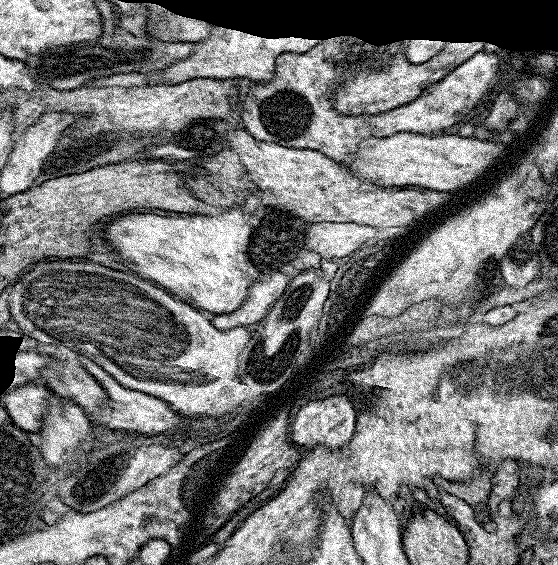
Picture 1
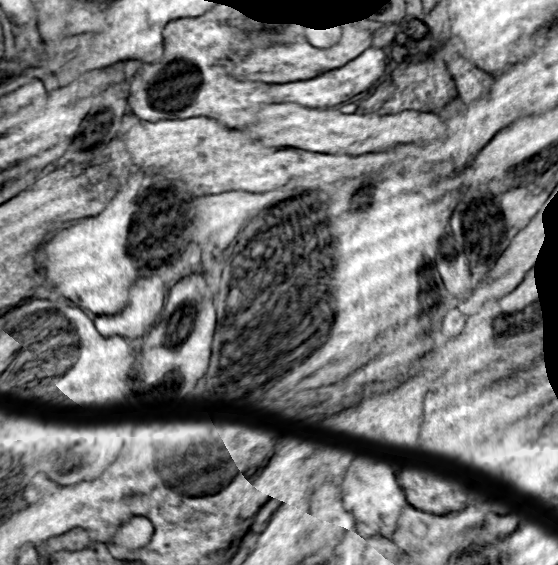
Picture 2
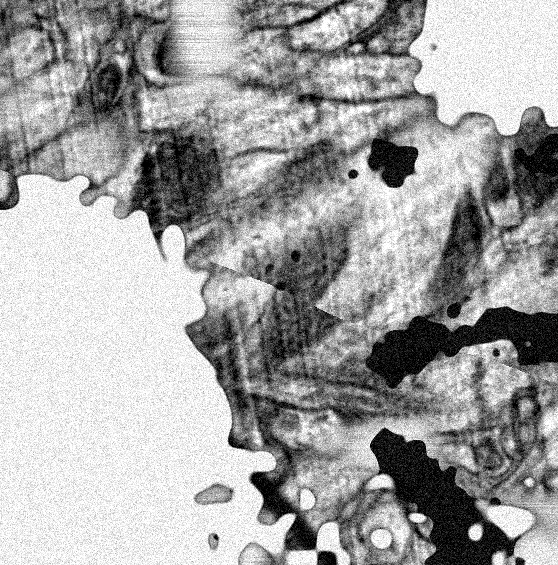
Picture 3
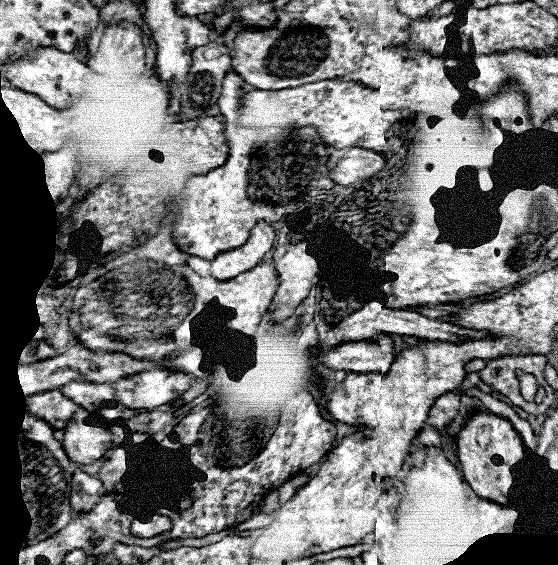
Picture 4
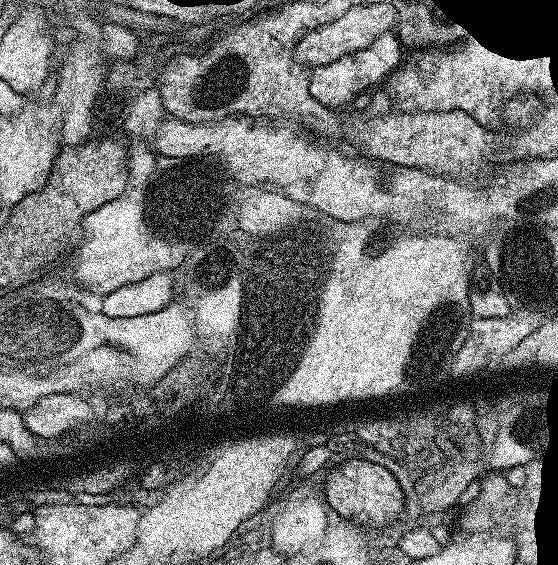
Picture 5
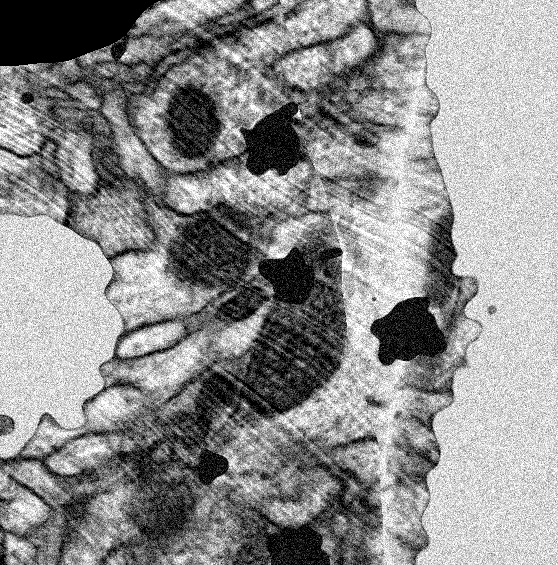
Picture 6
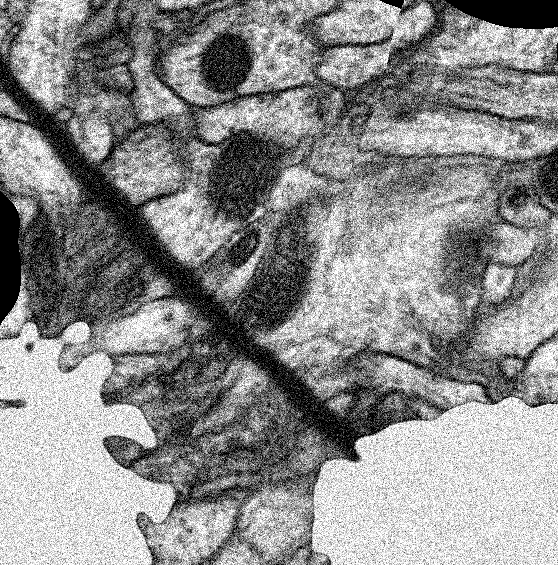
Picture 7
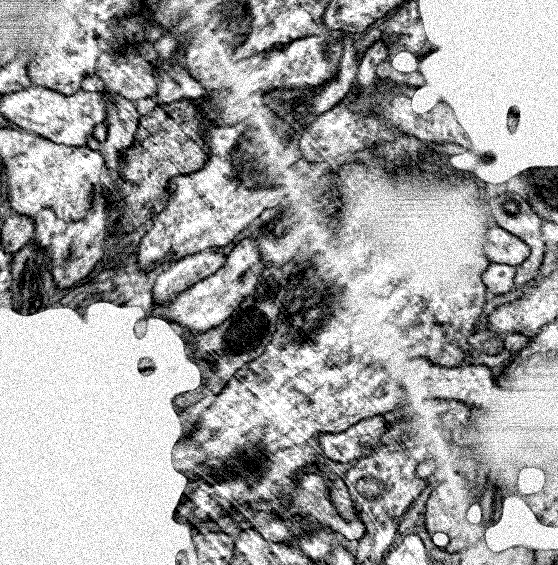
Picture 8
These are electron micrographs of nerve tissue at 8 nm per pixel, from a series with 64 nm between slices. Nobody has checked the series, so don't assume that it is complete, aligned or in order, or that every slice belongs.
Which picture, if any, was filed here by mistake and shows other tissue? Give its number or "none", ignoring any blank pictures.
none

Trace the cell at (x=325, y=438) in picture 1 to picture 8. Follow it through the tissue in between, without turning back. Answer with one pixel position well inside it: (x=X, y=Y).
(x=360, y=441)

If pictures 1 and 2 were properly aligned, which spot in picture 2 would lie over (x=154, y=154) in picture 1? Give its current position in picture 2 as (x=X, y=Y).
(x=58, y=164)

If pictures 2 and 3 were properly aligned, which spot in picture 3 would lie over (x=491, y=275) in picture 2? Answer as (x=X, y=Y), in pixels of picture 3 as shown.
(x=545, y=202)

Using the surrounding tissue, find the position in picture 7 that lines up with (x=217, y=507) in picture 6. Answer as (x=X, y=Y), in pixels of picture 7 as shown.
(x=261, y=381)

